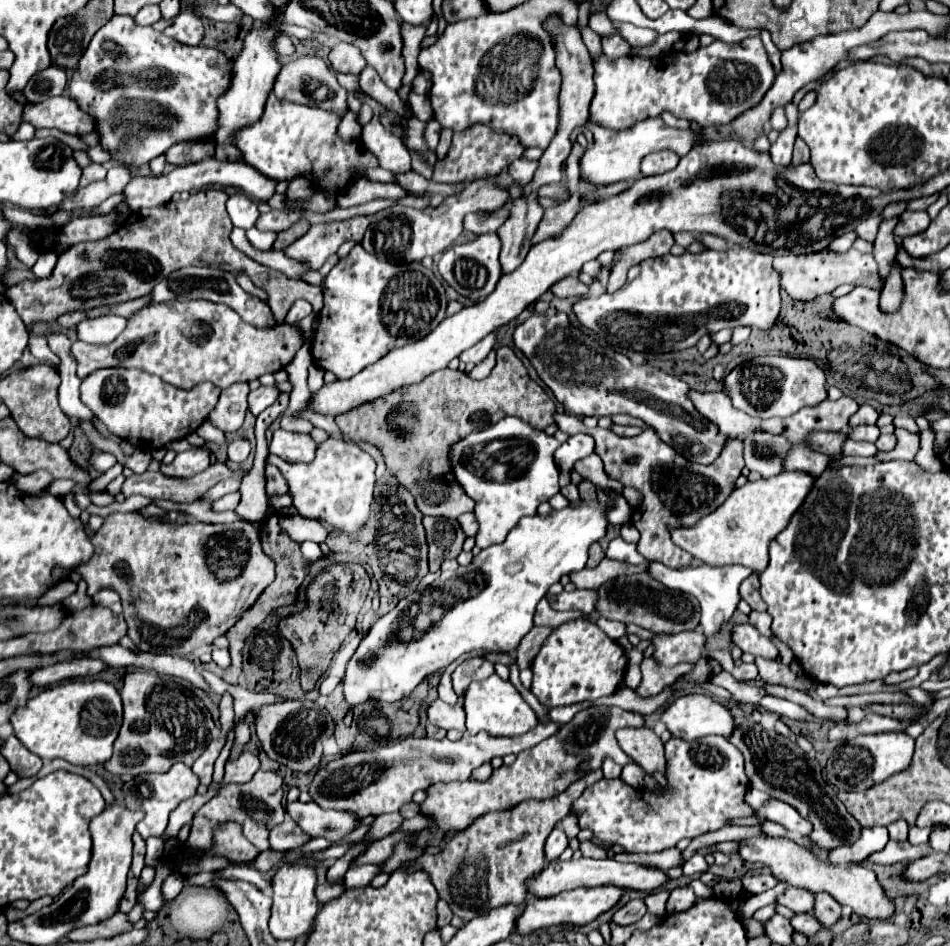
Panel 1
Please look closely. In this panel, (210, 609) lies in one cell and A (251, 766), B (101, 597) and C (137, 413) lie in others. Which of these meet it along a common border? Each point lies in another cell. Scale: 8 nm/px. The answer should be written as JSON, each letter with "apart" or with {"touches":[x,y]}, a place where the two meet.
{"A":"apart","B":{"touches":[116,593]},"C":"apart"}

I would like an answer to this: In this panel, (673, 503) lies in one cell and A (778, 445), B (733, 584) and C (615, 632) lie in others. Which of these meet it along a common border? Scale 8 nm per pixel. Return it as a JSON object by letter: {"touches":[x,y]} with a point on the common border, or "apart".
{"A":{"touches":[742,453]},"B":{"touches":[667,565]},"C":"apart"}

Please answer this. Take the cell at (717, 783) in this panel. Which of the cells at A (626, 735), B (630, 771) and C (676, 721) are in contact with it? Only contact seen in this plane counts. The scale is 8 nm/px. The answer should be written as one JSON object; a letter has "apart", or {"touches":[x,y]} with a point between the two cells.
{"A":{"touches":[665,758]},"B":{"touches":[626,783]},"C":{"touches":[688,740]}}

